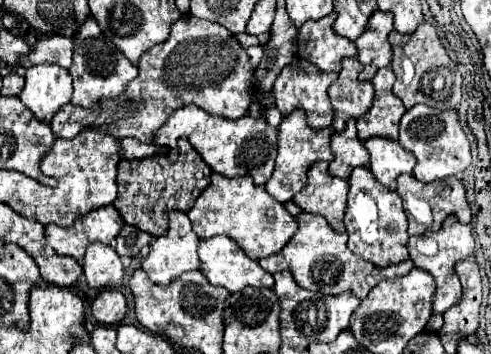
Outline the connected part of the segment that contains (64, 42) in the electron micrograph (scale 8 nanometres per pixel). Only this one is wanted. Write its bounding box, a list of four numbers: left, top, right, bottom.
[24,35,74,69]

